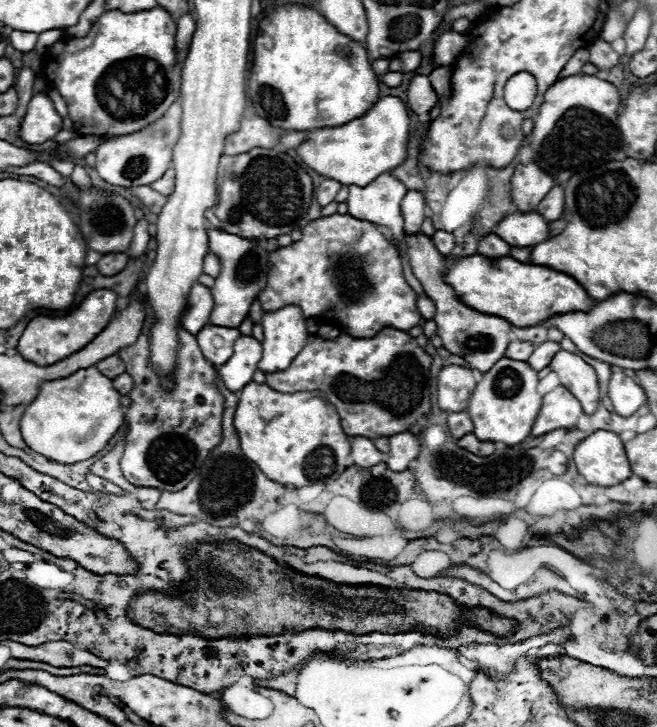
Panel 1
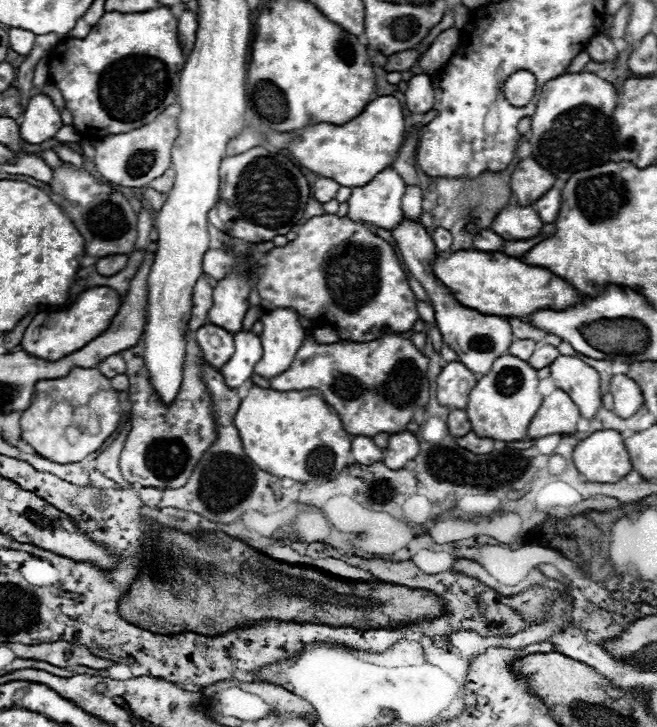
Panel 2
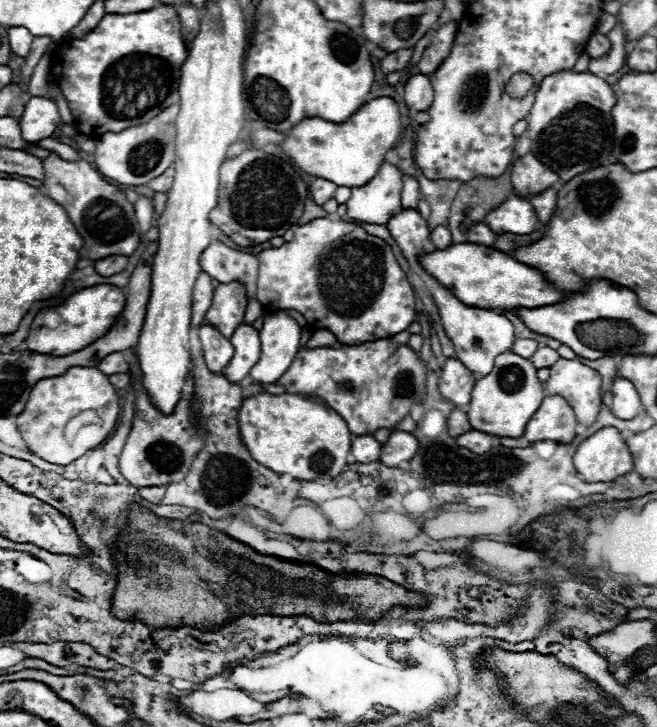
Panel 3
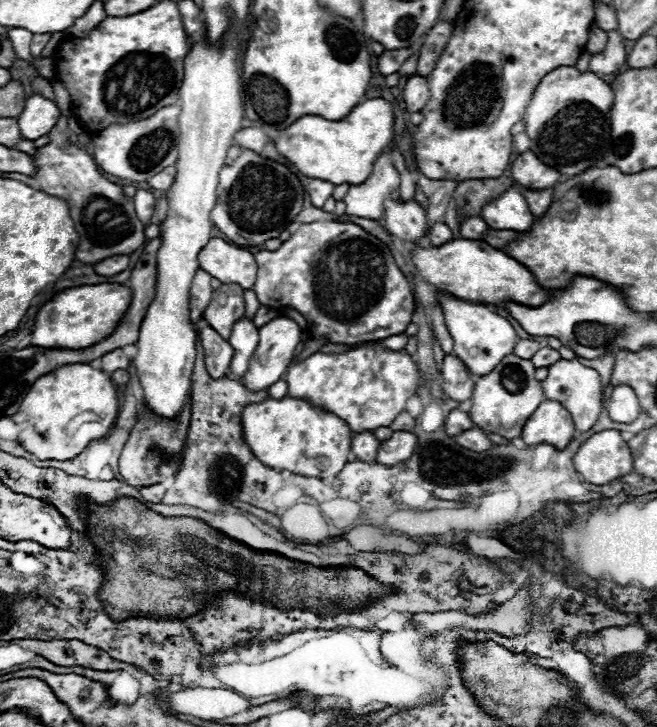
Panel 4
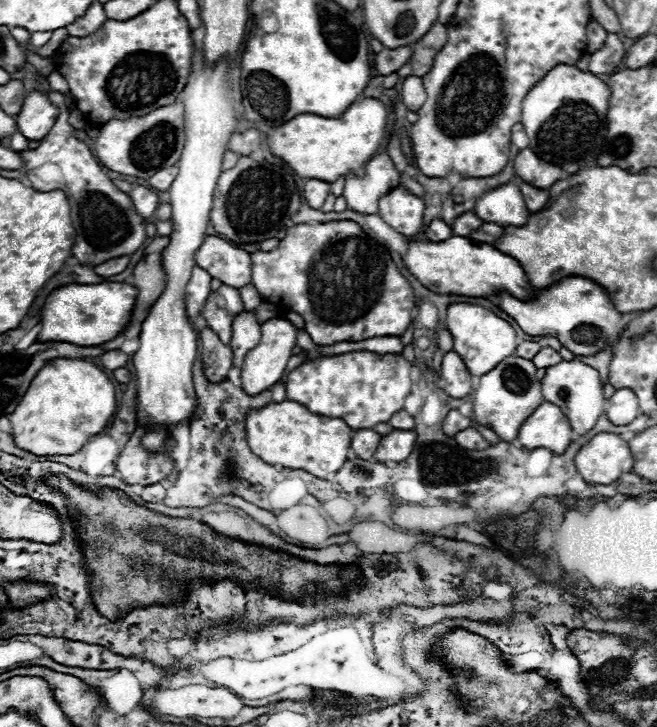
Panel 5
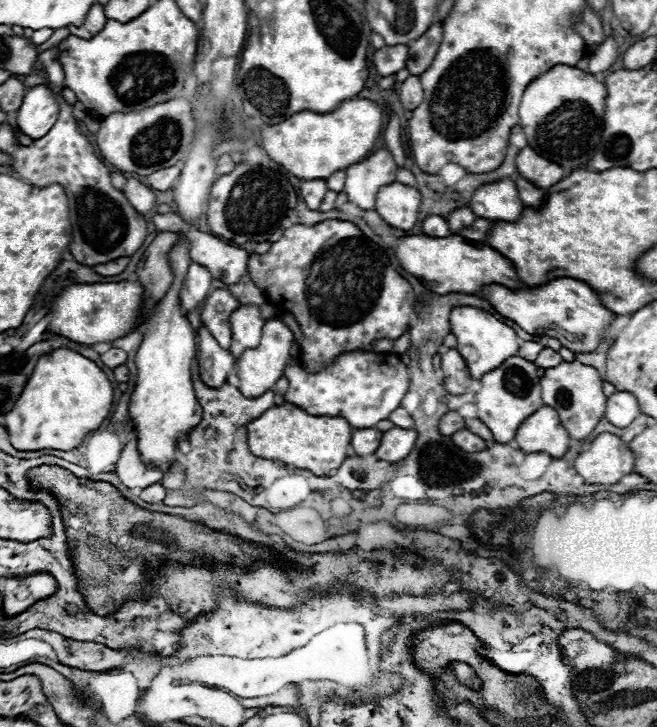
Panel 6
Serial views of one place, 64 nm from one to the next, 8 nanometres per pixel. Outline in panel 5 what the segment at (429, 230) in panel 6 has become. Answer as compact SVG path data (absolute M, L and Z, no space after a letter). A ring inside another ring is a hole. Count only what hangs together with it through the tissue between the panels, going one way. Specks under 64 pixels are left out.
M434 218L434 220L426 226L426 236L428 236L428 240L432 240L432 242L440 242L440 240L444 240L444 238L450 238L450 236L452 236L452 230L450 230L450 226L448 226L444 220Z

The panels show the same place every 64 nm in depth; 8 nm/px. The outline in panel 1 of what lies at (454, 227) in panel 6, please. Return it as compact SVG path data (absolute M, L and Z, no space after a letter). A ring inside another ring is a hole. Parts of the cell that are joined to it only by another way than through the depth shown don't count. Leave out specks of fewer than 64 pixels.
M486 234L478 242L478 254L482 256L498 258L498 256L508 256L508 252L510 252L510 246L502 238L496 238L496 234Z

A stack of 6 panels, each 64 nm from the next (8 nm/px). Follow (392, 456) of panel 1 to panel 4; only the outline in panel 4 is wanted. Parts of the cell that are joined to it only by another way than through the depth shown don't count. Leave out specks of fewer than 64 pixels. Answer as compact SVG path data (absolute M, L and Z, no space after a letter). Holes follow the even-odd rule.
M396 430L388 440L384 440L380 444L376 462L386 464L386 466L402 464L402 462L406 462L412 456L414 448L416 448L416 436L412 432Z

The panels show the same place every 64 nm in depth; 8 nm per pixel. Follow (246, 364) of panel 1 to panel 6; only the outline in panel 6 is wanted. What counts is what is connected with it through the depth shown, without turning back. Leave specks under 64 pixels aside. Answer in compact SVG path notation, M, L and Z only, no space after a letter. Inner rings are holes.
M242 304L230 316L232 322L232 348L230 352L238 358L246 348L254 348L260 342L260 332L264 326L264 318L258 306Z

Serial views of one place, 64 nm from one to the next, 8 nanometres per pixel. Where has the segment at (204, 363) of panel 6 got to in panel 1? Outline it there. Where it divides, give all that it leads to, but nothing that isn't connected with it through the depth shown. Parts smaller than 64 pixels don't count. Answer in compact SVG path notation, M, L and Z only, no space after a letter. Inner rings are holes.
M208 324L196 334L196 340L200 344L204 358L214 366L222 366L232 356L232 346L238 336L240 336L238 330L228 330L222 326Z

